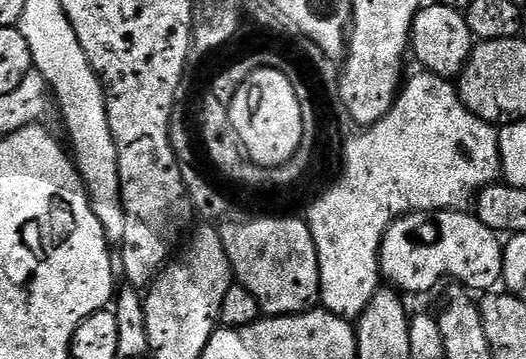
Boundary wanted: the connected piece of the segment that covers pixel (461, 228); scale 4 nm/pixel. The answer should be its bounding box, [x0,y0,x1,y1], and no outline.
[381,209,503,294]

